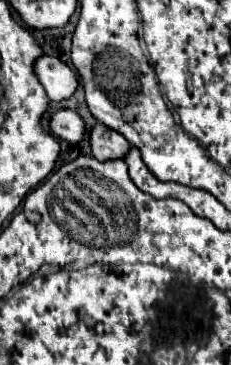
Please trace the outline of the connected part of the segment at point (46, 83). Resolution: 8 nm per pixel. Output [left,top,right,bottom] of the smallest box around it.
[35,56,79,102]

